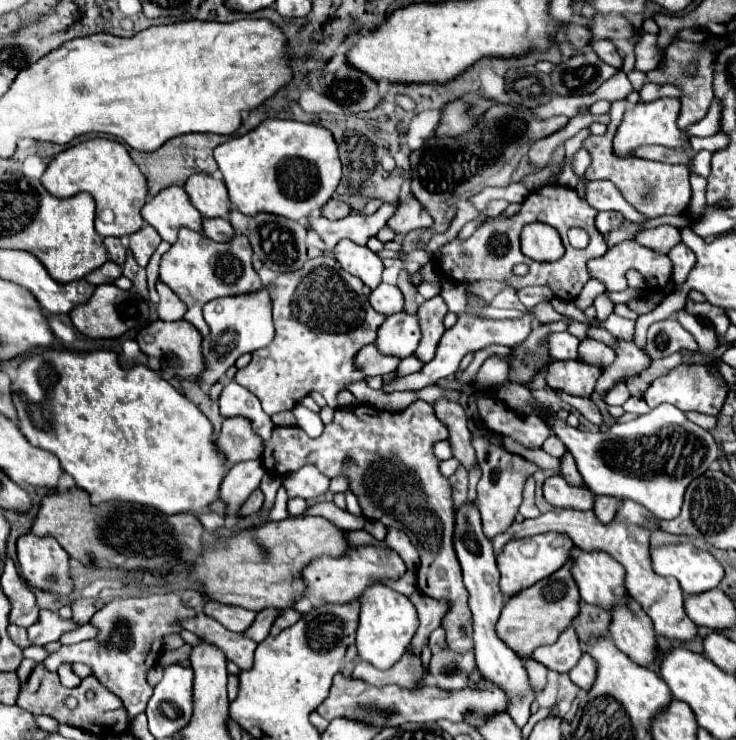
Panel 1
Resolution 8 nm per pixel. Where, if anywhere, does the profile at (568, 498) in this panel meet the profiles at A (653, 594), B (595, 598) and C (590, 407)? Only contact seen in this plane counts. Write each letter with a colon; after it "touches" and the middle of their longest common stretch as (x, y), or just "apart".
A: touches (574, 508)
B: apart
C: apart

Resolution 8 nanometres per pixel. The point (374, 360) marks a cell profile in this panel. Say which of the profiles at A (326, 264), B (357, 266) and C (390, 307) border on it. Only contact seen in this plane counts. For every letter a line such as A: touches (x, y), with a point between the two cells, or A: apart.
A: touches (355, 358)
B: apart
C: apart

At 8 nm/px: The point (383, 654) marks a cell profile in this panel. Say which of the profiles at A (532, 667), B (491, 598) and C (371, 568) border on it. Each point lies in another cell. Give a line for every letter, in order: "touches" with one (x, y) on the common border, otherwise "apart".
A: apart
B: apart
C: touches (368, 586)

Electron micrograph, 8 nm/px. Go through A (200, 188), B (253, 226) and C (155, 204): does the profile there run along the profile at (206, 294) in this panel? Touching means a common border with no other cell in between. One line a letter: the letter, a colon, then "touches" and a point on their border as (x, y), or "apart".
A: apart
B: touches (248, 242)
C: touches (188, 228)

